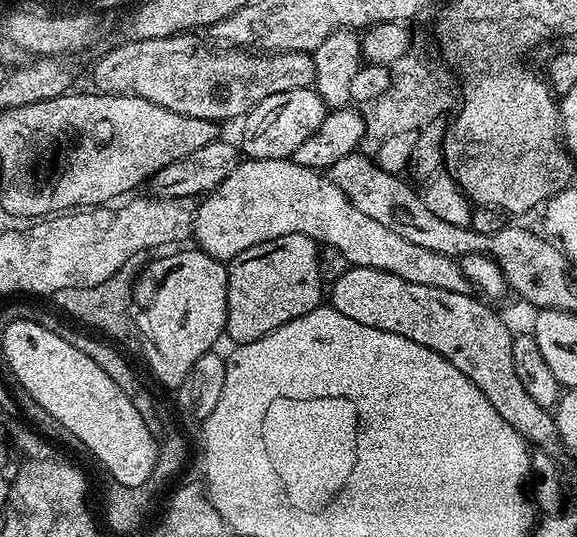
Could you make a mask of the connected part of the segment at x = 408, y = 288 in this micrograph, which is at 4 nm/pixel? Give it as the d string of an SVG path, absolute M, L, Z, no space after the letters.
M351 266L344 272L344 276L337 278L329 287L328 302L336 312L349 316L351 320L356 320L356 324L368 324L368 328L380 328L384 332L396 332L396 336L408 336L408 340L416 340L416 344L424 344L432 348L452 368L460 368L484 396L488 396L488 404L520 432L520 436L526 439L531 447L554 452L559 449L560 443L554 415L547 407L536 404L528 392L524 392L524 384L516 377L516 368L512 365L512 344L514 334L506 327L506 322L493 310L485 301L479 300L473 293L448 292L440 288L432 288L428 284L412 284L412 280L404 280L392 272L384 272L380 268L371 266Z

